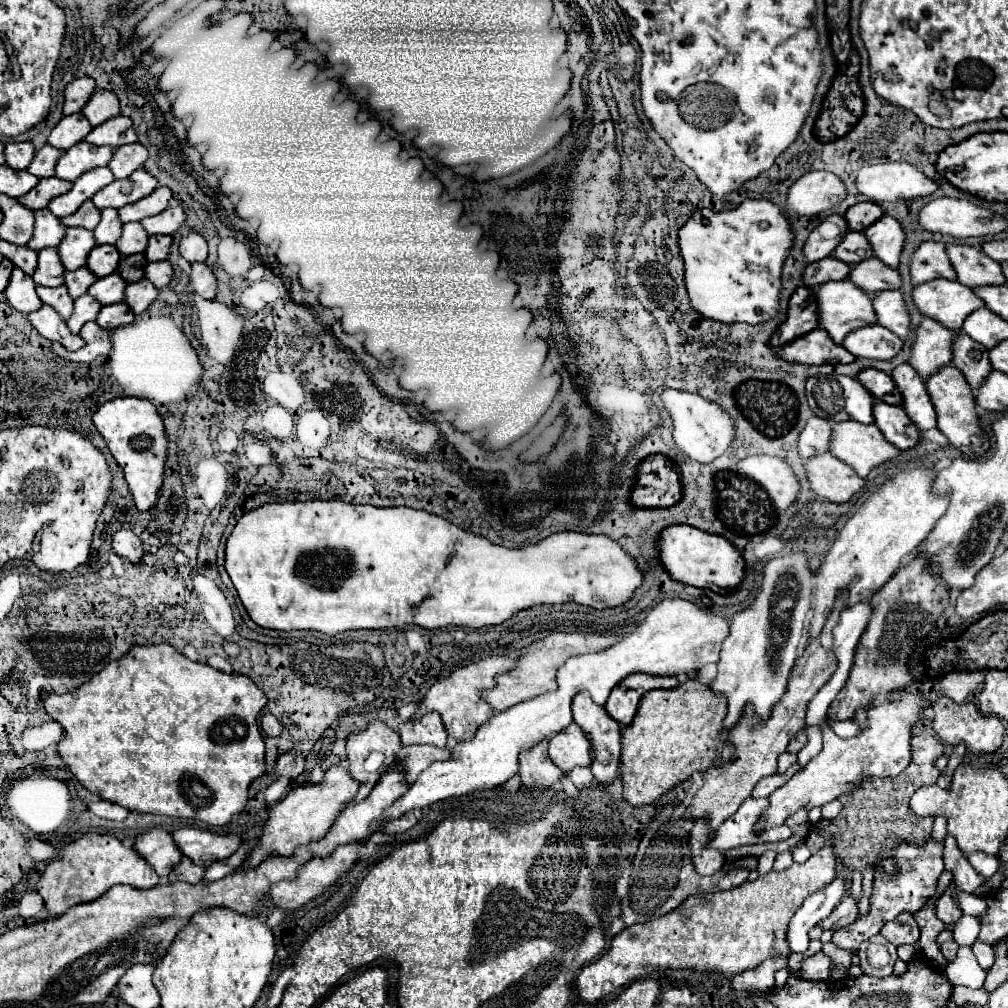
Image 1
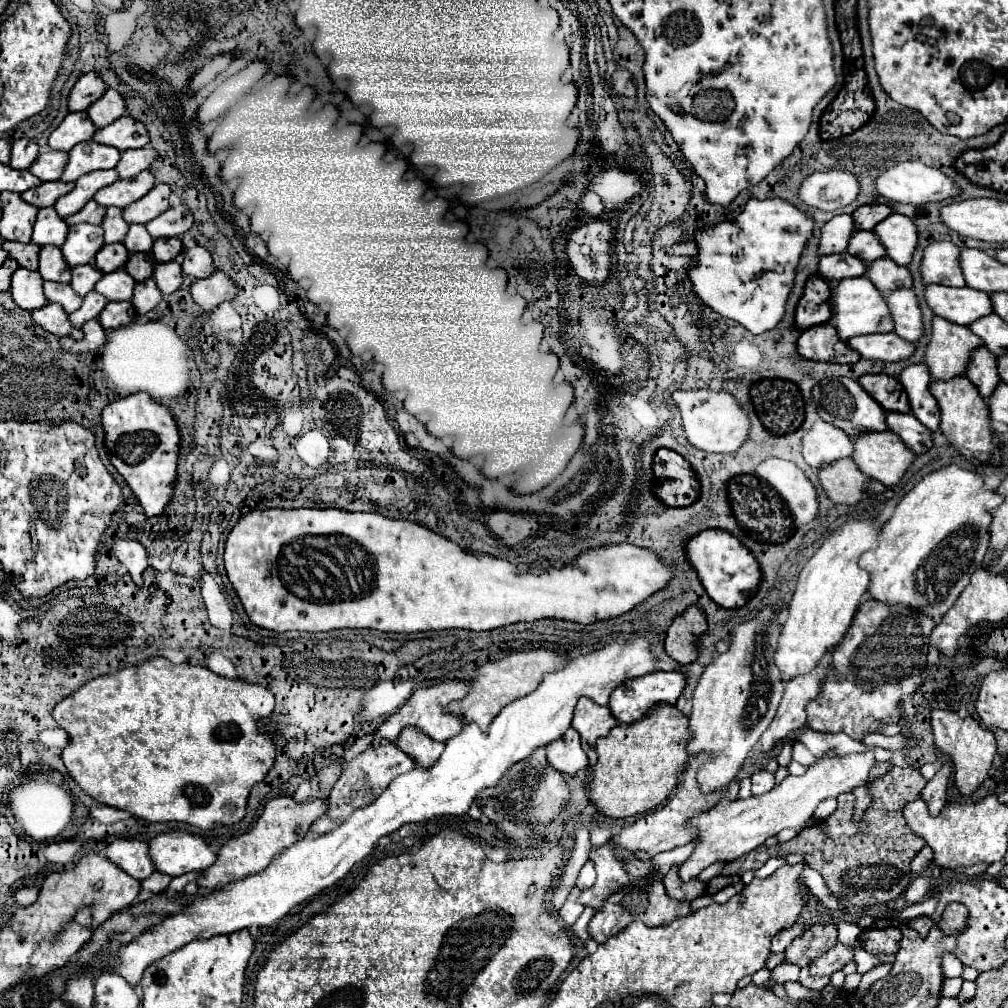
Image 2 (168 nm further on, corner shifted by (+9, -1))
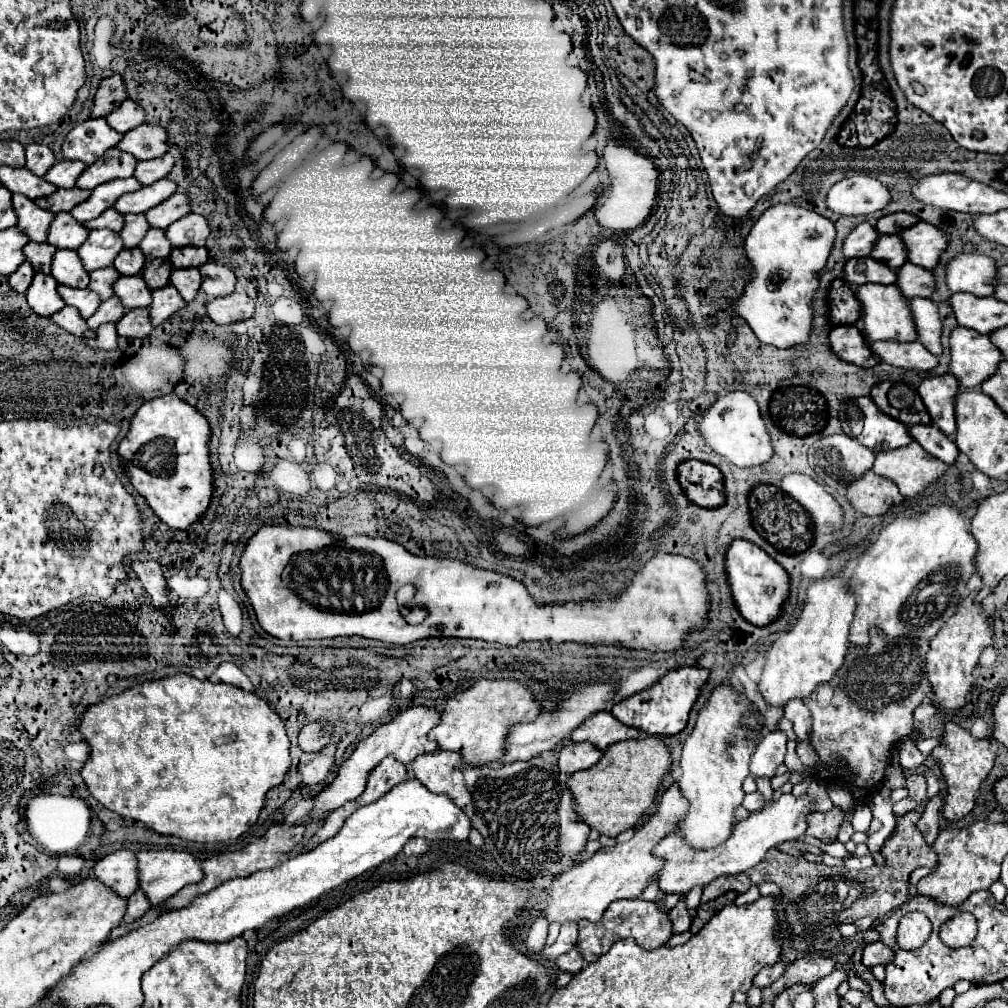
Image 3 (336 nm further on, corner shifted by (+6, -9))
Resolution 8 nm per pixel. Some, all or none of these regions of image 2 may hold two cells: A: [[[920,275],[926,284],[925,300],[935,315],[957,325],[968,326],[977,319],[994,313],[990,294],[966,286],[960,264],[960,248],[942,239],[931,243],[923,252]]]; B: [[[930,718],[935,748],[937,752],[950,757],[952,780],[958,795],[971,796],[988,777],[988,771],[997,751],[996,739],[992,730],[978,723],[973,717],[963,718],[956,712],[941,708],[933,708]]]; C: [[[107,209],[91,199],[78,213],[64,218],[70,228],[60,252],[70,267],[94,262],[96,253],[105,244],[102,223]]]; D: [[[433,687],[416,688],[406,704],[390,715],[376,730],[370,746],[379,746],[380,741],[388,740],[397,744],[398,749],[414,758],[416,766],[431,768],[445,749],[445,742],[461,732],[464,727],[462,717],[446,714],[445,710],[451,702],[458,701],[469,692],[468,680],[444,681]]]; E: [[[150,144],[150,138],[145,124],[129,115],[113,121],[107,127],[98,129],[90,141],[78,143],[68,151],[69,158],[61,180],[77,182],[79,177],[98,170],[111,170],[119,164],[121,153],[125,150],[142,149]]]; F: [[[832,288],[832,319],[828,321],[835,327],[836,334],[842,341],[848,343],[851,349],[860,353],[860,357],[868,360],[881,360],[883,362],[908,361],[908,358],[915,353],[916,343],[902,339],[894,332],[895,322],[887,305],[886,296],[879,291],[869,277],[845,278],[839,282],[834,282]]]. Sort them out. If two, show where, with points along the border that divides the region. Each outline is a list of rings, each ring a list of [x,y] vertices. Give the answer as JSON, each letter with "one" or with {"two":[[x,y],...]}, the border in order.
{"A":{"two":[[926,285],[937,283],[956,287],[965,286]]},"B":"one","C":{"two":[[101,225],[91,222],[79,222],[70,226]]},"D":{"two":[[444,742],[435,740],[419,728],[410,726],[398,735],[396,743]]},"E":{"two":[[91,140],[114,146],[122,151]]},"F":{"two":[[893,332],[860,334],[851,336],[845,341]]}}

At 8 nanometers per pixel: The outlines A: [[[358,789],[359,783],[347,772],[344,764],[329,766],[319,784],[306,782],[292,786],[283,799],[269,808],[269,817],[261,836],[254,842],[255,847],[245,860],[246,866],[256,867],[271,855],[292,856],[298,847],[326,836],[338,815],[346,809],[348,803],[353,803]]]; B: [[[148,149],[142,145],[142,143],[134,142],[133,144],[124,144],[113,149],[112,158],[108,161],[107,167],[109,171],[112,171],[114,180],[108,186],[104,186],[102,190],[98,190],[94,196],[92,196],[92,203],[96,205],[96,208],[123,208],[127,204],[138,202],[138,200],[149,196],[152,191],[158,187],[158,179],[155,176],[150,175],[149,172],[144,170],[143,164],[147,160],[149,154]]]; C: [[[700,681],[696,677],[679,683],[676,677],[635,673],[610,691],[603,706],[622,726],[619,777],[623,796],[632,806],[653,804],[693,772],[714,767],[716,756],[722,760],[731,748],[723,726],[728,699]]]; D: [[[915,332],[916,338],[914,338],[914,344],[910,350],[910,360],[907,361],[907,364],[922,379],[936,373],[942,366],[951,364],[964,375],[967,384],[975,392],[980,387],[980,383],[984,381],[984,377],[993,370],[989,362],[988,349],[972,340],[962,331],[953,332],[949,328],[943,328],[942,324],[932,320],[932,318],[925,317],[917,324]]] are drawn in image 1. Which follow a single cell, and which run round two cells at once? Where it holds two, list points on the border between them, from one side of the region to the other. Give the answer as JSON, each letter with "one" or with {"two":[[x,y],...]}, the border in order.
{"A":"one","B":{"two":[[143,167],[135,169],[126,177],[115,179]]},"C":{"two":[[678,682],[671,688],[655,687],[649,690],[639,701],[631,721],[622,726]]},"D":{"two":[[955,332],[951,341],[951,363]]}}

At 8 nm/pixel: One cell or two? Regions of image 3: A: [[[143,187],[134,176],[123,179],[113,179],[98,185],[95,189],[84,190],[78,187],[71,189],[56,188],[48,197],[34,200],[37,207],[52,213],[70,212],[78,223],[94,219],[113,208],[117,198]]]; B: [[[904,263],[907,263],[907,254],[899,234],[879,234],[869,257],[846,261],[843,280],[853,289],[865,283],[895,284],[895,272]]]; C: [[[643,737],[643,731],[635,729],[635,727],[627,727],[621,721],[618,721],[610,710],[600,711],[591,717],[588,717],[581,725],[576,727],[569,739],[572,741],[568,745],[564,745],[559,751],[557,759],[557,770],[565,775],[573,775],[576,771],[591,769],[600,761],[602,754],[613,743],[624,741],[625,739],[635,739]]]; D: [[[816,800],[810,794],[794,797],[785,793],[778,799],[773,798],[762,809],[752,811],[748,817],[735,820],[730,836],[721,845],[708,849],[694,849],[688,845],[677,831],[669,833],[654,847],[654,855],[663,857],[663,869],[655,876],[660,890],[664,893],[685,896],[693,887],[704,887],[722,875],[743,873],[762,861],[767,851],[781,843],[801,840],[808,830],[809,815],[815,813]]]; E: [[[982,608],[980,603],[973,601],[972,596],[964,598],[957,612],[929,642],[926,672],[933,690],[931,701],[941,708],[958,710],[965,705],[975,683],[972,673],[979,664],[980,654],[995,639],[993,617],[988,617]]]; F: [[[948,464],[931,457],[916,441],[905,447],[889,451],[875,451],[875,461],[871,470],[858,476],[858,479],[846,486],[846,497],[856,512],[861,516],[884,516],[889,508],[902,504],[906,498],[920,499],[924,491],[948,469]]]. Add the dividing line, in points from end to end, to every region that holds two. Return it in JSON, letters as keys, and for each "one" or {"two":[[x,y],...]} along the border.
{"A":{"two":[[91,190],[85,200],[82,200],[68,211]]},"B":{"two":[[869,257],[883,261],[895,271]]},"C":{"two":[[572,742],[586,741],[603,751]]},"D":"one","E":"one","F":{"two":[[871,469],[876,474],[888,478],[905,498]]}}

